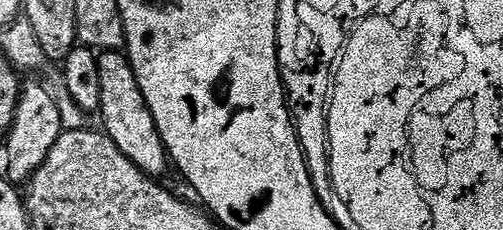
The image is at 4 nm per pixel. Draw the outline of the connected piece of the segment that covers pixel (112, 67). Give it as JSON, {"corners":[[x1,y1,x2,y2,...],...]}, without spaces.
{"corners":[[123,51,100,52,98,58,101,71,101,103,98,112,103,113,102,128,141,172,156,179,162,178,161,175,166,171,167,165,169,169,167,148,157,131,153,111,149,111,149,103,145,103,145,95,137,83,131,58]]}

